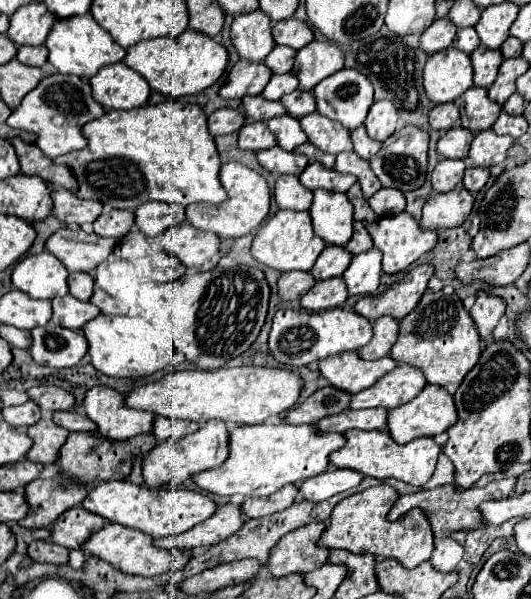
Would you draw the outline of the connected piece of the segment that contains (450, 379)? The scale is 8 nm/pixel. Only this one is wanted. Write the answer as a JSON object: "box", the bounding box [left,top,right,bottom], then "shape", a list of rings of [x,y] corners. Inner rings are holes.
{"box":[390,291,480,395],"shape":[[[426,291],[420,303],[400,321],[398,341],[390,349],[390,357],[398,363],[418,367],[430,385],[440,385],[454,395],[466,373],[478,363],[480,335],[470,313],[454,293]]]}

